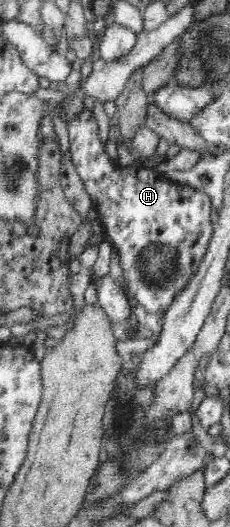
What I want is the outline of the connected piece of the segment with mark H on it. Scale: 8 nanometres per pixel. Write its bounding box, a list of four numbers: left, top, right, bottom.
[68,109,213,314]

